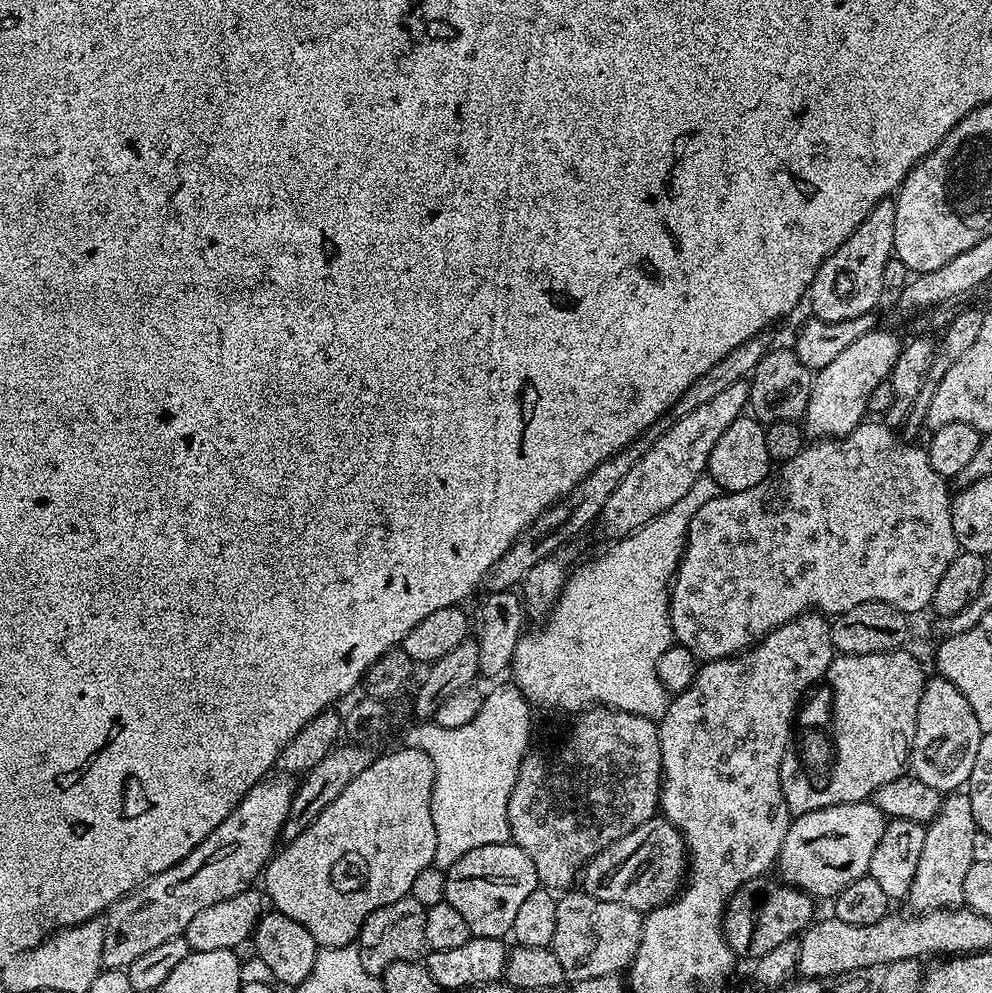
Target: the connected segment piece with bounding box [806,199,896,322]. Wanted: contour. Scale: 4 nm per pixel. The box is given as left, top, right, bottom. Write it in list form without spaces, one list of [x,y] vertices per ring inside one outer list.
[[[891,199],[884,200],[861,222],[854,234],[838,250],[834,250],[818,266],[814,282],[808,288],[806,304],[812,307],[811,315],[826,322],[846,322],[859,316],[875,313],[876,303],[886,295],[882,273],[886,262],[893,259],[894,253],[894,214],[896,205]]]

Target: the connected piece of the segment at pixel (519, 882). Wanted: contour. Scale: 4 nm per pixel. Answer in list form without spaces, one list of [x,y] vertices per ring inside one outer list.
[[[491,844],[478,846],[454,866],[446,869],[446,890],[444,899],[458,914],[466,926],[470,926],[473,936],[485,936],[495,940],[507,937],[514,926],[514,917],[522,907],[522,901],[540,884],[538,874],[534,870],[534,862],[517,844]]]

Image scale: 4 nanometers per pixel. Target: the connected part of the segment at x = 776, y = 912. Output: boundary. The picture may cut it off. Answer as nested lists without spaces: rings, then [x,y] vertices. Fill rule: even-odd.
[[[762,875],[757,880],[746,882],[728,902],[723,930],[728,938],[728,945],[732,947],[732,953],[737,958],[749,956],[749,961],[755,962],[760,957],[770,954],[774,946],[782,946],[782,942],[797,939],[804,929],[813,923],[813,897],[779,879],[768,879],[772,878]]]

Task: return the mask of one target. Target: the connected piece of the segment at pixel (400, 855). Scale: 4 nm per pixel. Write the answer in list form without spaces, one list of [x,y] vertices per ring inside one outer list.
[[[400,746],[397,752],[388,752],[385,756],[377,755],[372,764],[366,766],[366,770],[362,770],[362,774],[358,774],[358,778],[354,778],[354,782],[350,782],[350,786],[346,786],[346,790],[342,790],[342,794],[338,794],[338,798],[334,798],[334,802],[330,802],[330,806],[326,806],[326,810],[322,810],[322,814],[318,814],[318,818],[305,832],[298,834],[298,838],[287,841],[268,861],[262,873],[262,884],[264,880],[265,889],[263,888],[263,891],[266,893],[271,907],[305,927],[316,939],[320,948],[349,947],[359,937],[360,928],[366,922],[366,918],[370,914],[374,914],[374,910],[378,910],[382,906],[390,906],[390,902],[398,902],[398,898],[409,895],[414,886],[414,878],[418,878],[418,874],[422,874],[422,870],[433,867],[436,858],[436,835],[432,817],[433,790],[434,762],[430,758],[430,754],[422,754],[422,750]]]

